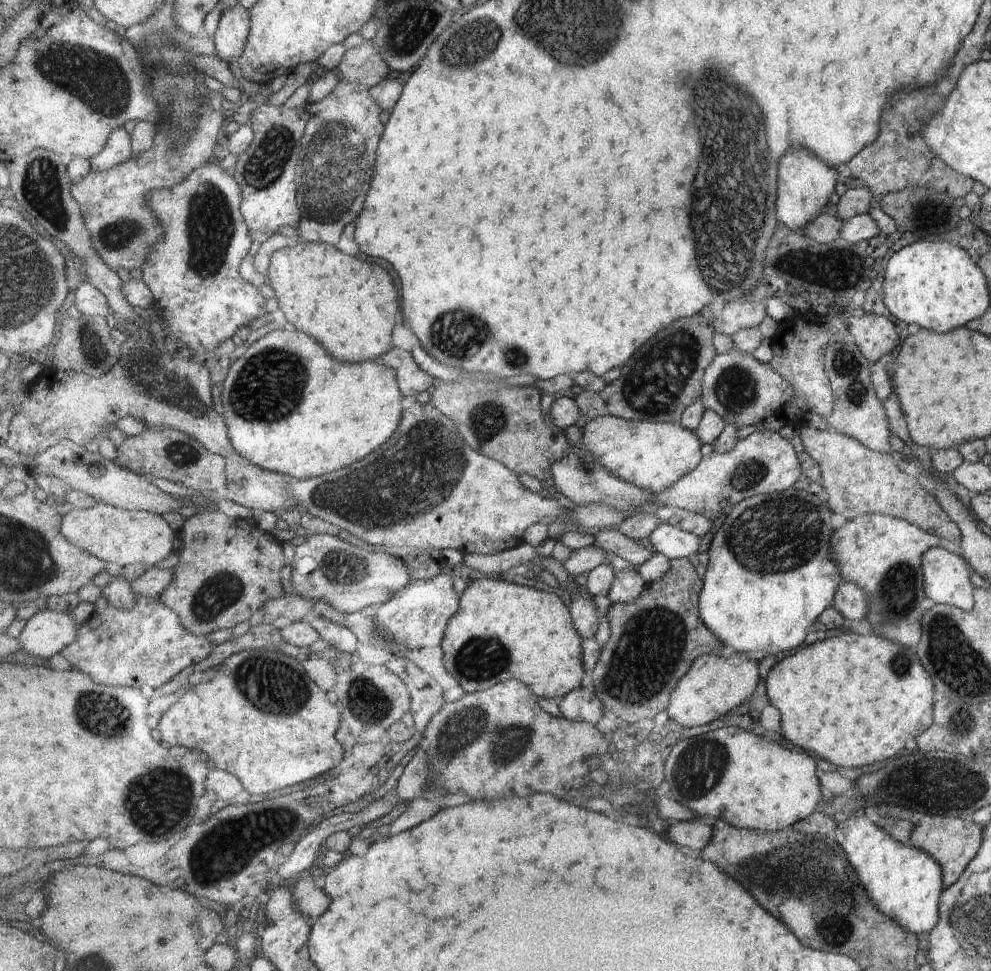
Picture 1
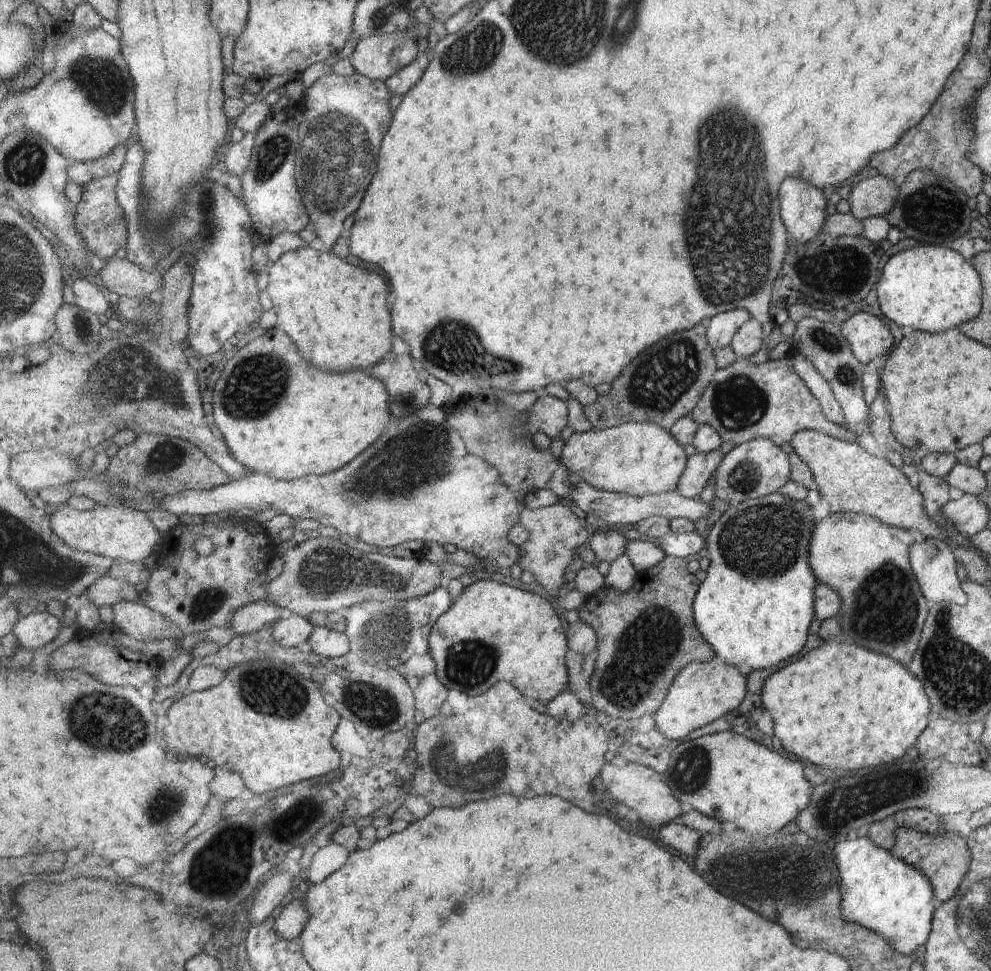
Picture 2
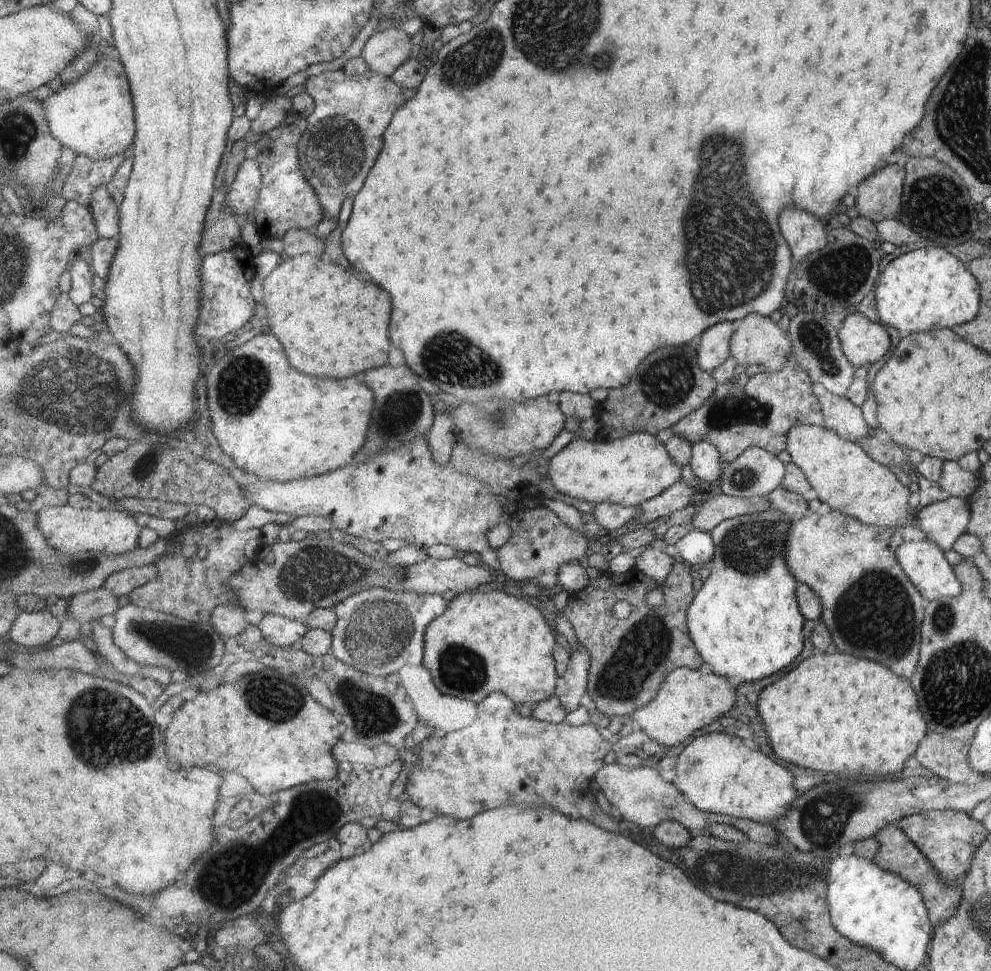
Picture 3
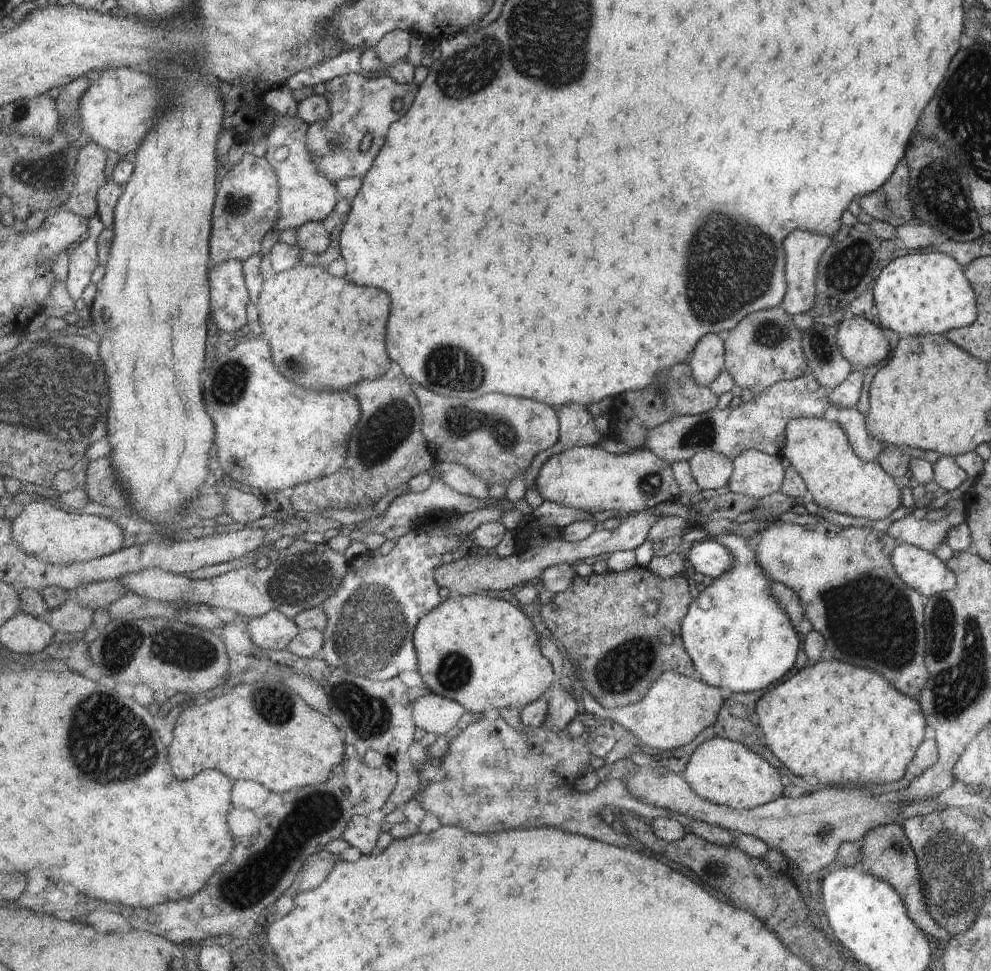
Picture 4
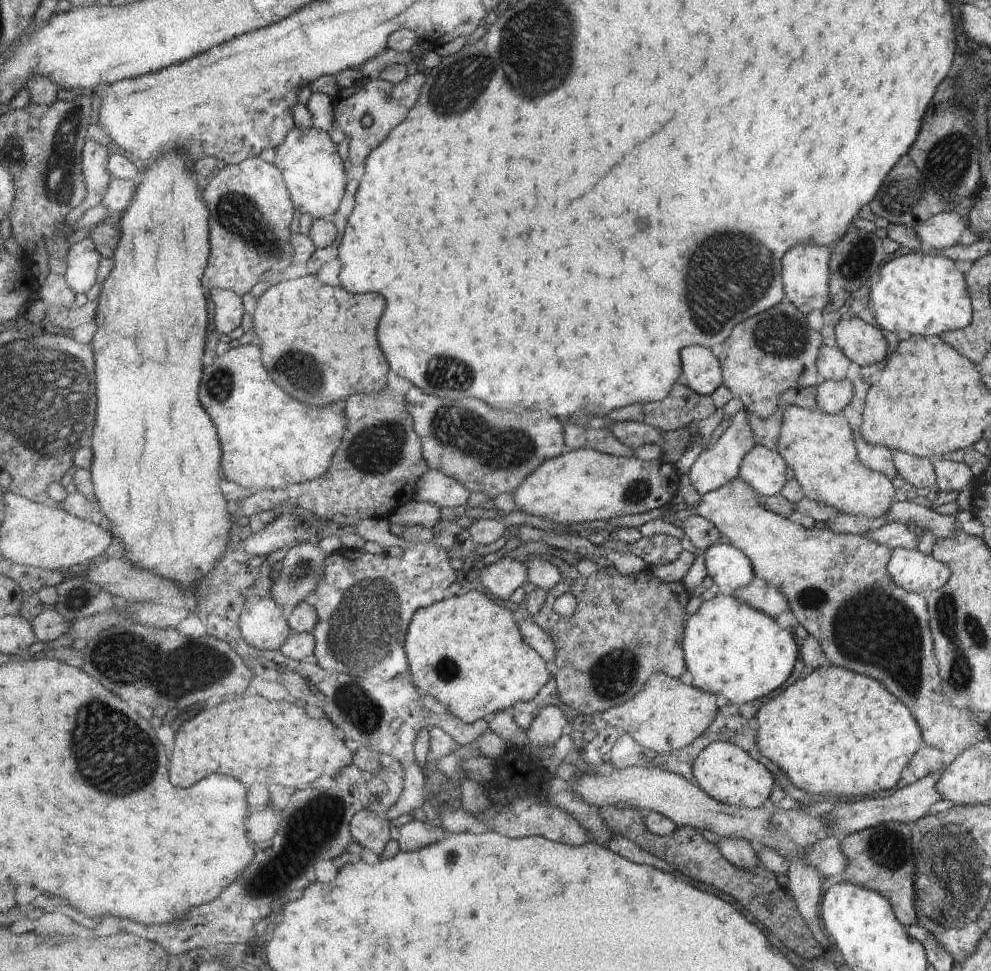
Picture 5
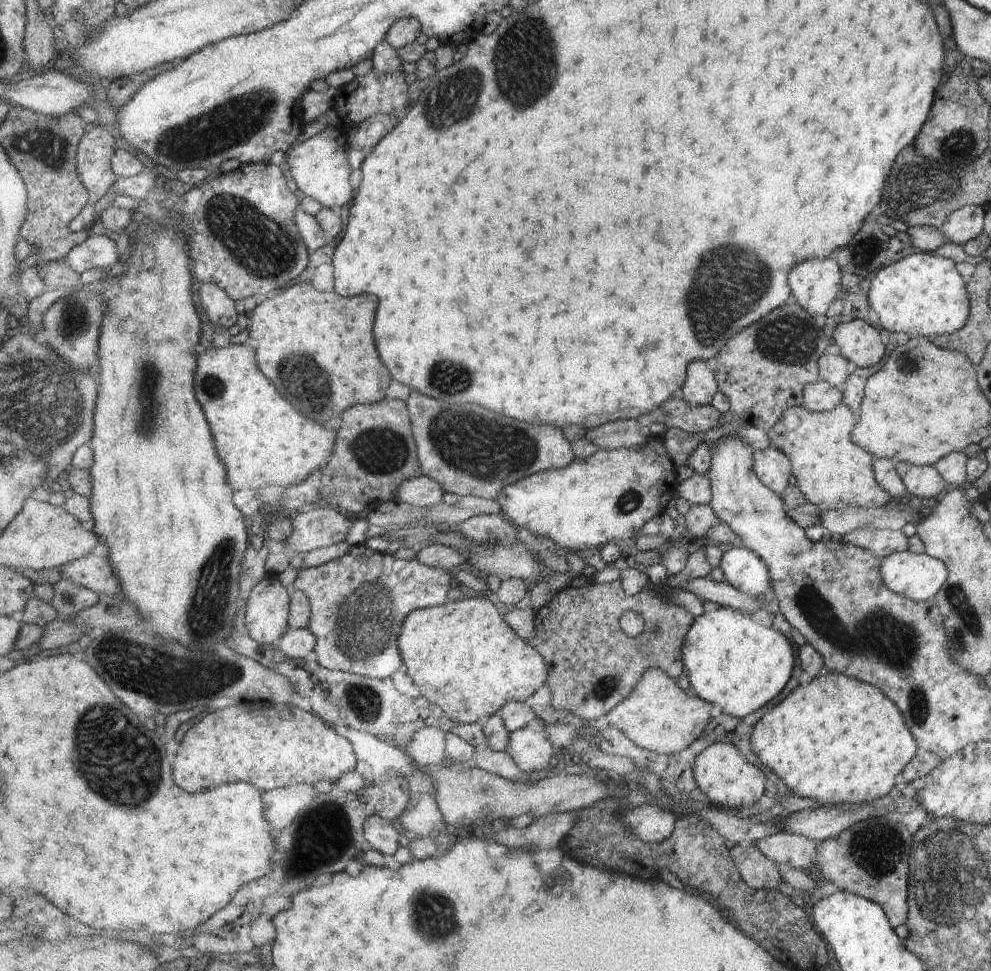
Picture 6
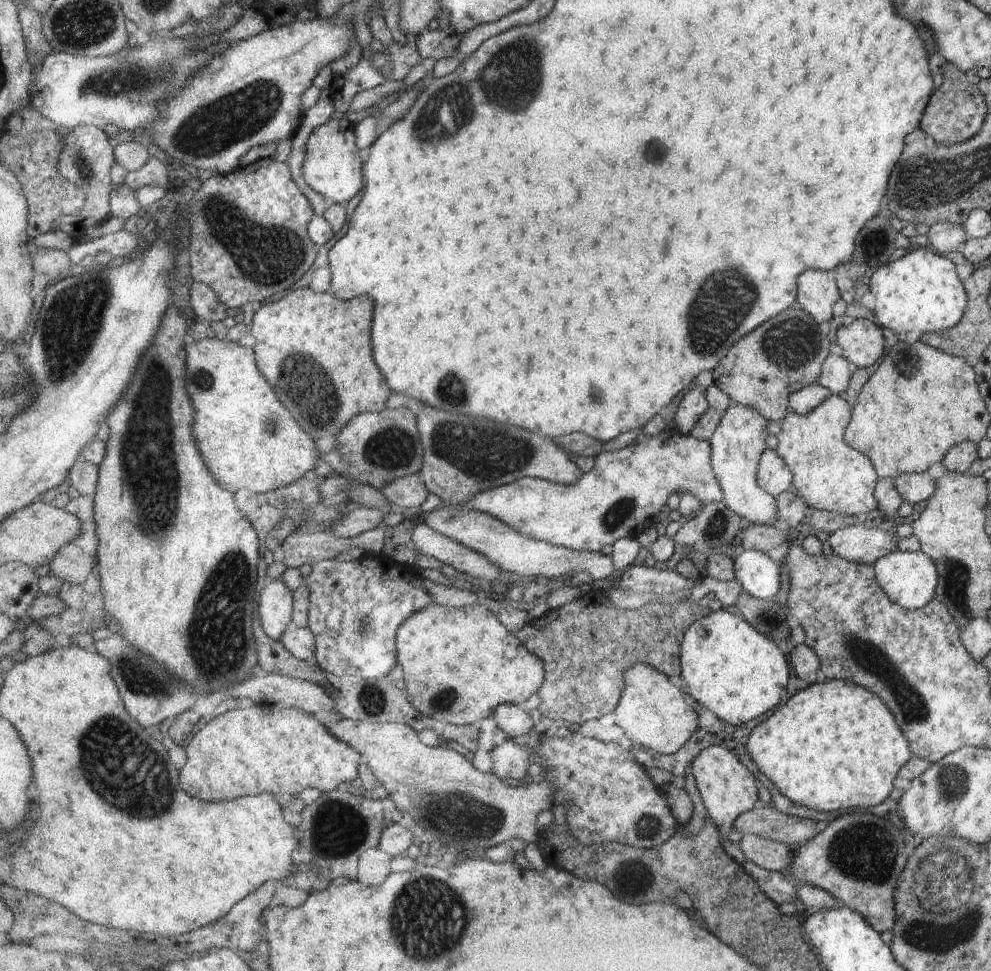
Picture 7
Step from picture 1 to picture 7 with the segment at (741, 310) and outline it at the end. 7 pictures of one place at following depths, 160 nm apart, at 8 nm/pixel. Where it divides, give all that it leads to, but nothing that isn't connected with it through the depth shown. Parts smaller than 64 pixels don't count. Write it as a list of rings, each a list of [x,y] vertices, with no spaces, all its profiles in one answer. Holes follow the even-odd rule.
[[[697,384],[696,388],[691,389],[673,413],[671,427],[684,435],[692,435],[697,419],[708,409],[707,401],[703,394],[704,388]]]

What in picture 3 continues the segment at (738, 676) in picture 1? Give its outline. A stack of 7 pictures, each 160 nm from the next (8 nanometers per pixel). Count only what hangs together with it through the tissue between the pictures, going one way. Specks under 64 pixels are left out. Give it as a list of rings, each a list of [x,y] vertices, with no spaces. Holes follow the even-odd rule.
[[[681,667],[666,676],[657,696],[645,706],[630,714],[632,722],[639,724],[653,740],[668,747],[678,747],[689,742],[695,732],[717,721],[721,714],[734,706],[735,692],[729,688],[727,679],[712,672],[699,674],[687,667]]]

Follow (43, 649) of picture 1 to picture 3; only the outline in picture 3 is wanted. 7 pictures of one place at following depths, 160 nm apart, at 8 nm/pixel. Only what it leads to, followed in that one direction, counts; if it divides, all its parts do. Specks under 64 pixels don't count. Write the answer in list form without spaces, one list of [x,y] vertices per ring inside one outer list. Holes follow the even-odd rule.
[[[49,610],[22,611],[11,627],[9,638],[21,647],[45,648],[61,630],[62,622]]]

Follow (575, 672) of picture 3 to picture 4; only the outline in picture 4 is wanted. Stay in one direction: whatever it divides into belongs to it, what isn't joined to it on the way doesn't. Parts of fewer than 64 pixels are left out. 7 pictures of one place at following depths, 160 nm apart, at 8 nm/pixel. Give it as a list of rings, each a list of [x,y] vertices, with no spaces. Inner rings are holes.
[[[557,683],[551,691],[548,703],[548,713],[543,727],[547,727],[549,731],[557,733],[565,731],[575,716],[579,714],[577,702],[573,700],[573,696],[569,692],[565,692],[563,688],[559,688]]]

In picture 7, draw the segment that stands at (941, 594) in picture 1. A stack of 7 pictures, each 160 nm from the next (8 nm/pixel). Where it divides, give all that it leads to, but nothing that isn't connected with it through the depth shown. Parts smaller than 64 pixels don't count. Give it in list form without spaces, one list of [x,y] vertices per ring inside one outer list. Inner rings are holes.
[[[891,551],[877,558],[871,565],[875,582],[884,595],[905,611],[917,611],[934,598],[937,573],[934,562],[921,551],[901,552]]]

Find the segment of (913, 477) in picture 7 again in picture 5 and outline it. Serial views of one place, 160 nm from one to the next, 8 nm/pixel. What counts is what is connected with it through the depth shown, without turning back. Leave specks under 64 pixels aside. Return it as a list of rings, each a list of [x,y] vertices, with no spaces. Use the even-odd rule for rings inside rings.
[[[901,451],[891,452],[896,474],[904,480],[905,484],[915,489],[934,484],[936,478],[930,460],[914,457]]]

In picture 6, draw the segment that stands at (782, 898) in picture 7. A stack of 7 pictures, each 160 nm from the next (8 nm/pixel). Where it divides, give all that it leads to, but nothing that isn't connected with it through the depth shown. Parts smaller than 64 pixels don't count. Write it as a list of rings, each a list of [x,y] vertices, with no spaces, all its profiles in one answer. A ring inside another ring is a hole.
[[[753,844],[734,845],[731,856],[741,876],[751,888],[778,890],[781,882],[777,867],[767,860]]]

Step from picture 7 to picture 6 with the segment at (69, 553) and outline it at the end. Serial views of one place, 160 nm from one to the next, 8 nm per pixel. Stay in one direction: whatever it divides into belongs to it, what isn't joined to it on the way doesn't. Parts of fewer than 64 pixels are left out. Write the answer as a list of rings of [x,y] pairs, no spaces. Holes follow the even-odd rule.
[[[87,553],[77,560],[58,566],[62,578],[90,588],[98,594],[121,594],[118,576],[107,557]]]

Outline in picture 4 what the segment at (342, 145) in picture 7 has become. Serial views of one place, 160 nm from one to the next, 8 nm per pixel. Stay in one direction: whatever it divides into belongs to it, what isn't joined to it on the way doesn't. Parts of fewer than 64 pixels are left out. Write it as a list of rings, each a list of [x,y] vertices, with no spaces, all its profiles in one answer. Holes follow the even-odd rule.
[[[299,116],[277,118],[274,130],[267,140],[266,159],[278,172],[281,188],[280,217],[276,225],[279,230],[299,228],[310,222],[324,222],[334,214],[340,199],[335,182],[328,179],[319,169],[314,152],[308,147],[308,132],[310,125]]]

